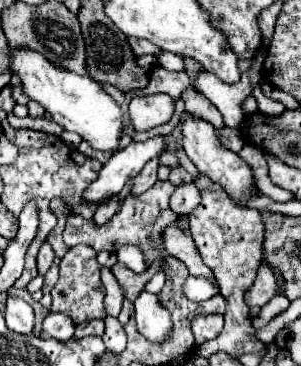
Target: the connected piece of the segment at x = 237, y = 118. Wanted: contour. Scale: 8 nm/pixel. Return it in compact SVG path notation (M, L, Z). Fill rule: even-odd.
M259 51L251 61L251 69L241 73L239 83L233 85L223 83L215 73L209 71L197 73L193 87L217 107L227 127L239 130L241 121L244 121L241 105L247 97L253 95L253 87L257 85L257 81L261 81L263 59L265 59L265 51Z

